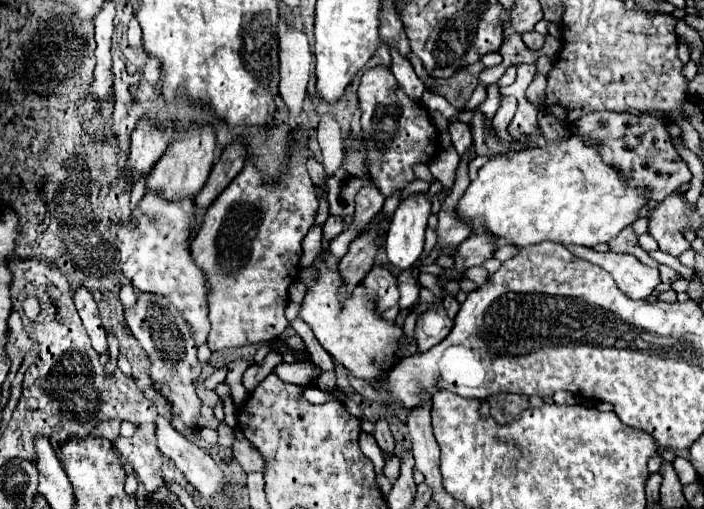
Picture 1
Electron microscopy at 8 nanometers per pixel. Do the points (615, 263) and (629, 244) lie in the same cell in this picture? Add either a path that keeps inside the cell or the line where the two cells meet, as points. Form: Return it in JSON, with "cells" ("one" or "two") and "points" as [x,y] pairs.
{"cells":"two","points":[[611,251],[617,253],[632,254],[632,256],[636,256],[636,258],[638,258],[640,262],[647,264],[651,268],[658,268]]}

